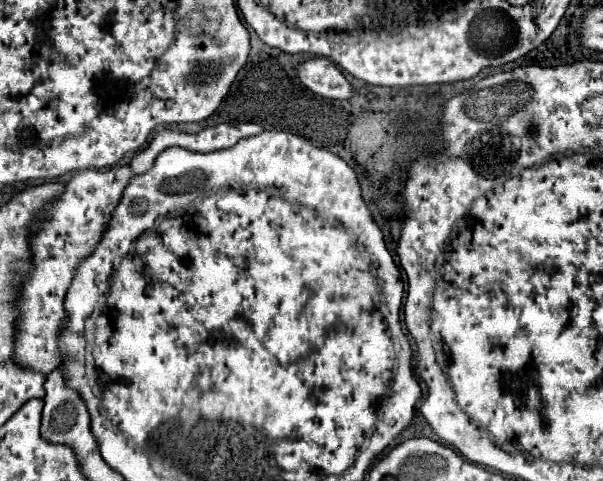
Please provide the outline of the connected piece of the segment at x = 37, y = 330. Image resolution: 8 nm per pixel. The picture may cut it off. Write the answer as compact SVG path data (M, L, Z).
M112 167L106 171L78 171L74 177L66 183L66 191L52 207L48 209L48 221L44 221L36 231L36 237L32 237L32 261L34 271L32 277L24 281L18 305L20 305L20 319L18 319L18 331L16 331L16 363L50 373L62 363L60 351L58 351L58 337L66 323L66 309L64 309L64 297L70 289L70 283L76 275L78 265L94 253L96 245L100 243L100 237L106 233L112 211L120 203L120 195L124 193L126 185L134 177L130 167Z

